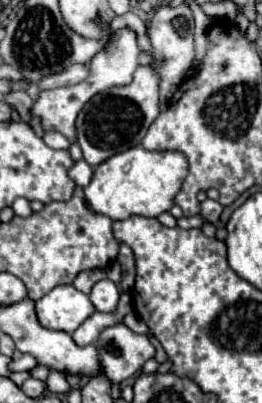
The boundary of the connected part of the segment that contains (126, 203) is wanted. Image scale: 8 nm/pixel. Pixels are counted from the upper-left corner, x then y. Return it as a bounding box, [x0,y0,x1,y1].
[84,146,188,220]

